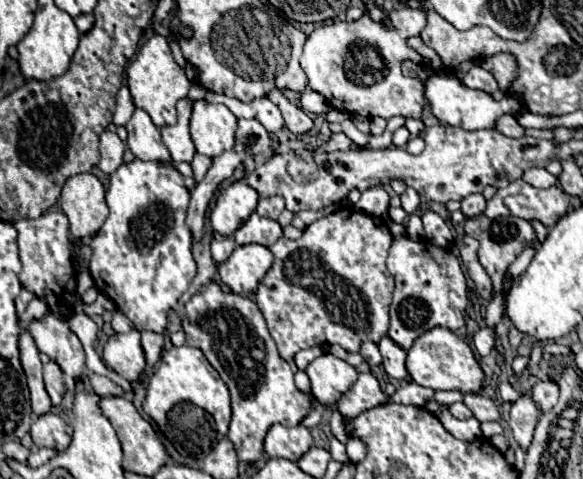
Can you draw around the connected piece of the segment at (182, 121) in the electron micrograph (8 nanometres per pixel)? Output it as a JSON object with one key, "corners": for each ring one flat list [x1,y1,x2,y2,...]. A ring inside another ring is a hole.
{"corners":[[190,97,180,99,178,123,172,125,172,127,160,129,164,145,168,147,174,163,180,163,180,161,190,163,192,157,196,155,196,147,194,147,194,143,190,139,190,133,188,133,188,121,190,121,190,115,192,115,192,105,194,105,194,101]]}

